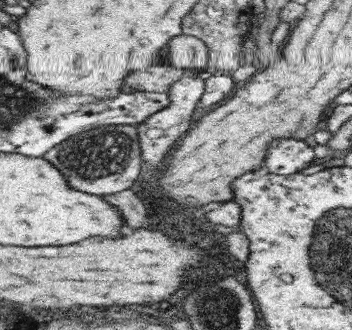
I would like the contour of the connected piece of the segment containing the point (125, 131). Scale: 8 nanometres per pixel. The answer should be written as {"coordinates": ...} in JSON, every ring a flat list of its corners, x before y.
{"coordinates":[[112,125,83,132,65,143,46,152,45,159,51,160,57,168,63,168,67,180,73,188,81,192,91,192,97,196,107,196,113,192,123,192,135,184,141,174,142,141,139,128,130,125]]}

